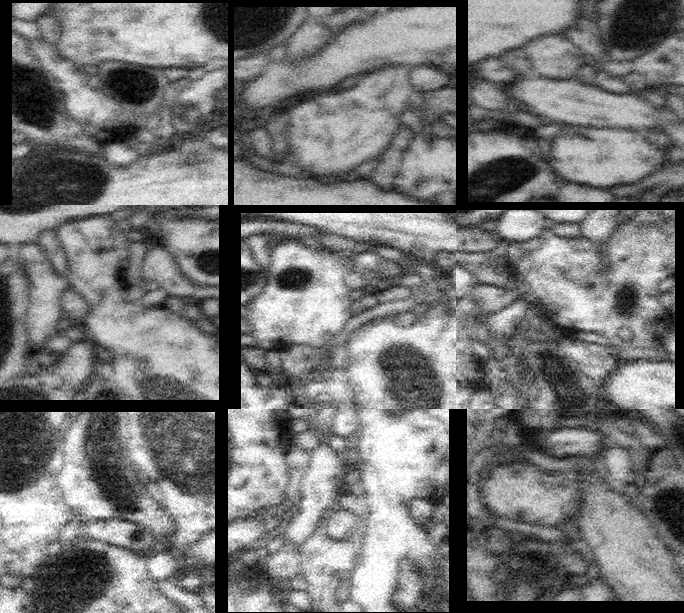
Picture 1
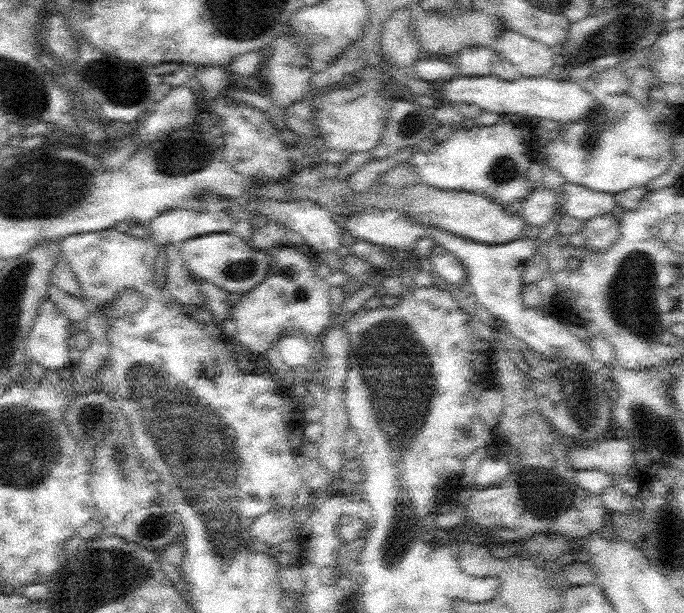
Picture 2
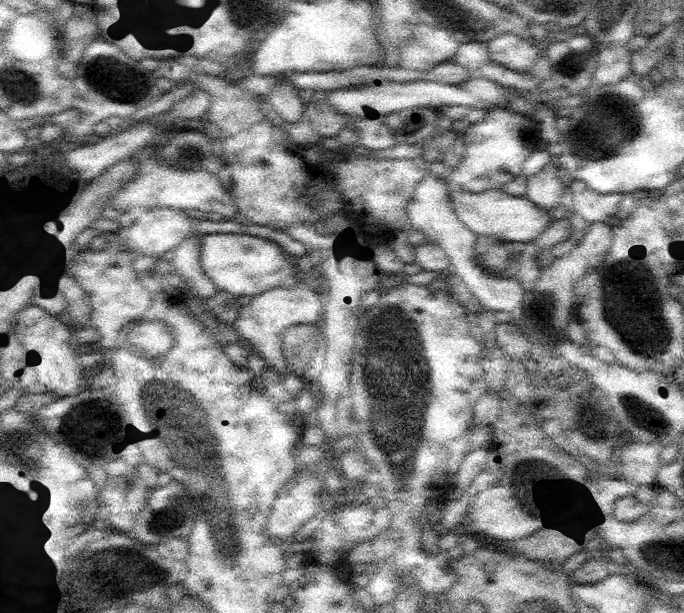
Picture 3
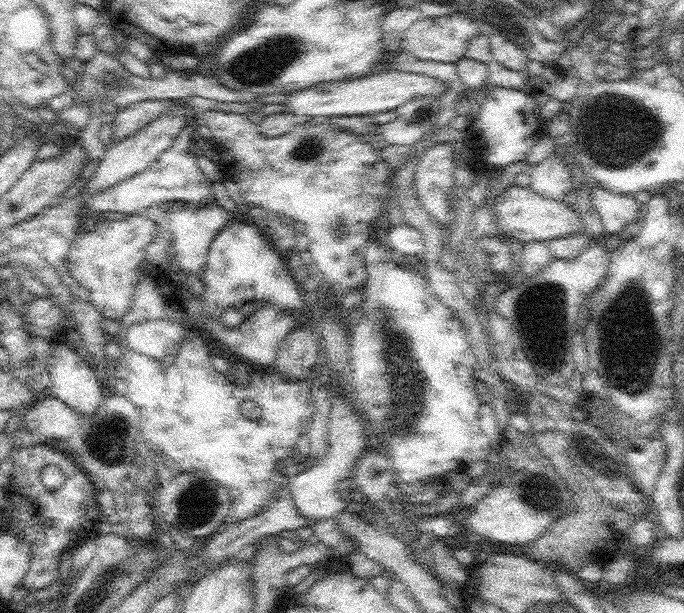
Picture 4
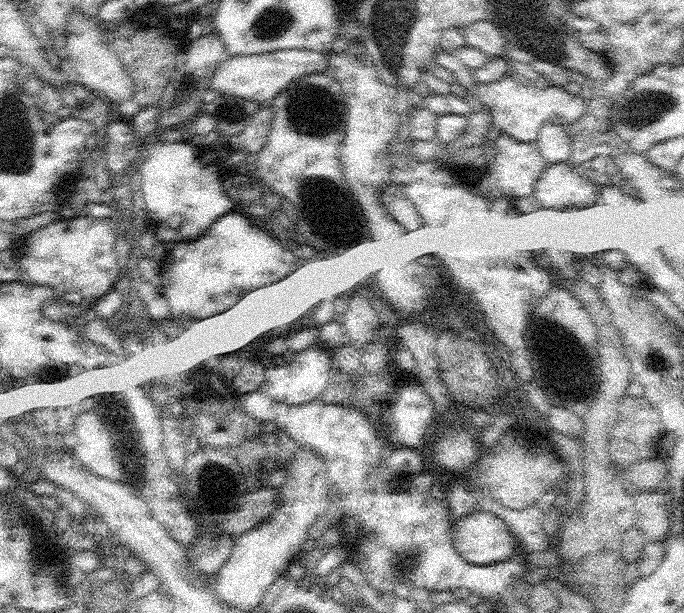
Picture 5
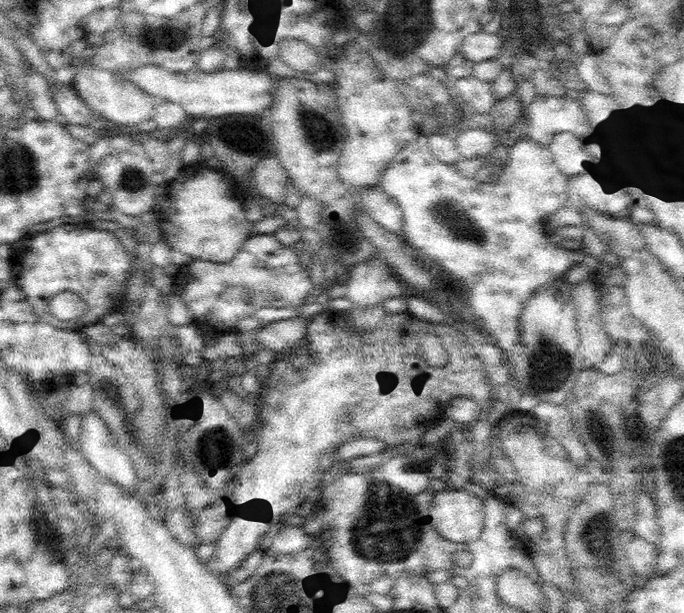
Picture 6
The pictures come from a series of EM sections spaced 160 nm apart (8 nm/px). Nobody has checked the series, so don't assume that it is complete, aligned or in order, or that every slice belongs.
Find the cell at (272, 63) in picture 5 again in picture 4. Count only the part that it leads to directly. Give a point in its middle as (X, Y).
(383, 92)

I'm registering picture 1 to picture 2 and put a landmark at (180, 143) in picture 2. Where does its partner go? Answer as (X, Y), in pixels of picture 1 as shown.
(192, 145)

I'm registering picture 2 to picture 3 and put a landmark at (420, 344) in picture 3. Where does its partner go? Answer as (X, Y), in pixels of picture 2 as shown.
(420, 344)

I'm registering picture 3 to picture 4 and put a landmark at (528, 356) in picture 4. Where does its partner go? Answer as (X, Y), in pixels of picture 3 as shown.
(532, 349)

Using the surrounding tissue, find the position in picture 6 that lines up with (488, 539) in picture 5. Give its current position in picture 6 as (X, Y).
(477, 518)

